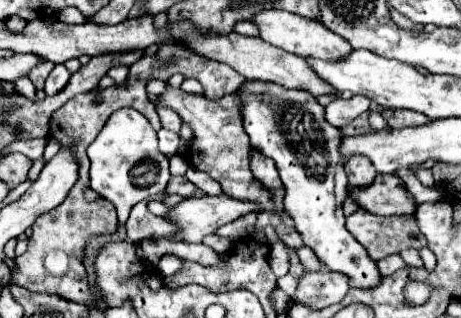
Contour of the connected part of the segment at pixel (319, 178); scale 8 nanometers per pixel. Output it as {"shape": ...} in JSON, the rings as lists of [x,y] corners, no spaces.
{"shape":[[[247,81],[241,91],[237,91],[243,101],[243,123],[245,131],[249,133],[251,145],[261,151],[263,155],[271,157],[279,169],[281,181],[285,185],[285,213],[295,221],[297,233],[303,237],[307,247],[313,247],[319,261],[335,273],[343,273],[349,277],[349,287],[355,289],[373,289],[381,283],[381,273],[377,263],[367,255],[365,247],[353,239],[353,235],[345,229],[345,215],[343,215],[343,201],[349,193],[347,175],[341,163],[339,143],[341,131],[337,127],[329,127],[325,117],[321,115],[323,107],[307,93],[307,91],[285,91],[285,87],[277,87],[275,83],[253,83]]]}

